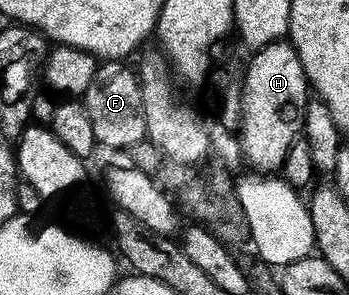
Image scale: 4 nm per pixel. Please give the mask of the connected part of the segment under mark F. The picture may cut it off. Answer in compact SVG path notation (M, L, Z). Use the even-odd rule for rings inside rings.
M104 62L99 65L94 74L94 82L84 92L82 102L86 106L86 114L90 114L90 123L94 126L94 138L97 145L108 148L124 148L131 150L136 144L145 143L148 131L146 130L146 114L142 106L140 82L135 71L127 68L124 62Z

